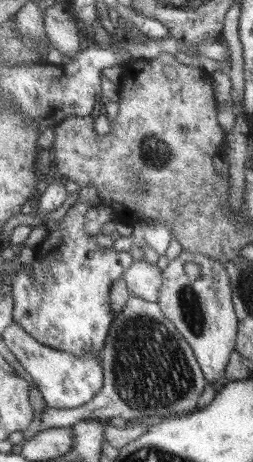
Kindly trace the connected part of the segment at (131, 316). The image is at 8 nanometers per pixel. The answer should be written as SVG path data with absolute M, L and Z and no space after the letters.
M131 296L124 310L116 313L113 326L109 330L105 348L101 350L100 359L103 366L104 384L92 401L71 409L46 408L42 411L42 429L72 428L77 422L88 419L125 418L128 422L144 420L144 416L176 415L176 412L194 411L196 402L206 388L206 378L201 365L196 364L196 355L185 337L178 332L177 327L166 314L160 312L159 304L148 302L143 297Z

